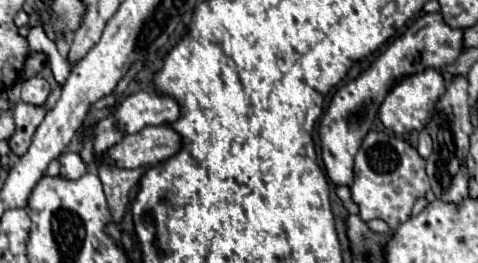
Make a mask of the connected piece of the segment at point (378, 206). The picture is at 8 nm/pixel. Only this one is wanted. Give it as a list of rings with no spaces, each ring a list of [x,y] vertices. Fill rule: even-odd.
[[[371,131],[355,155],[355,183],[351,185],[353,201],[359,205],[363,221],[383,219],[391,229],[401,225],[411,215],[413,203],[419,195],[429,191],[425,173],[425,159],[403,137],[393,137],[381,131]]]

